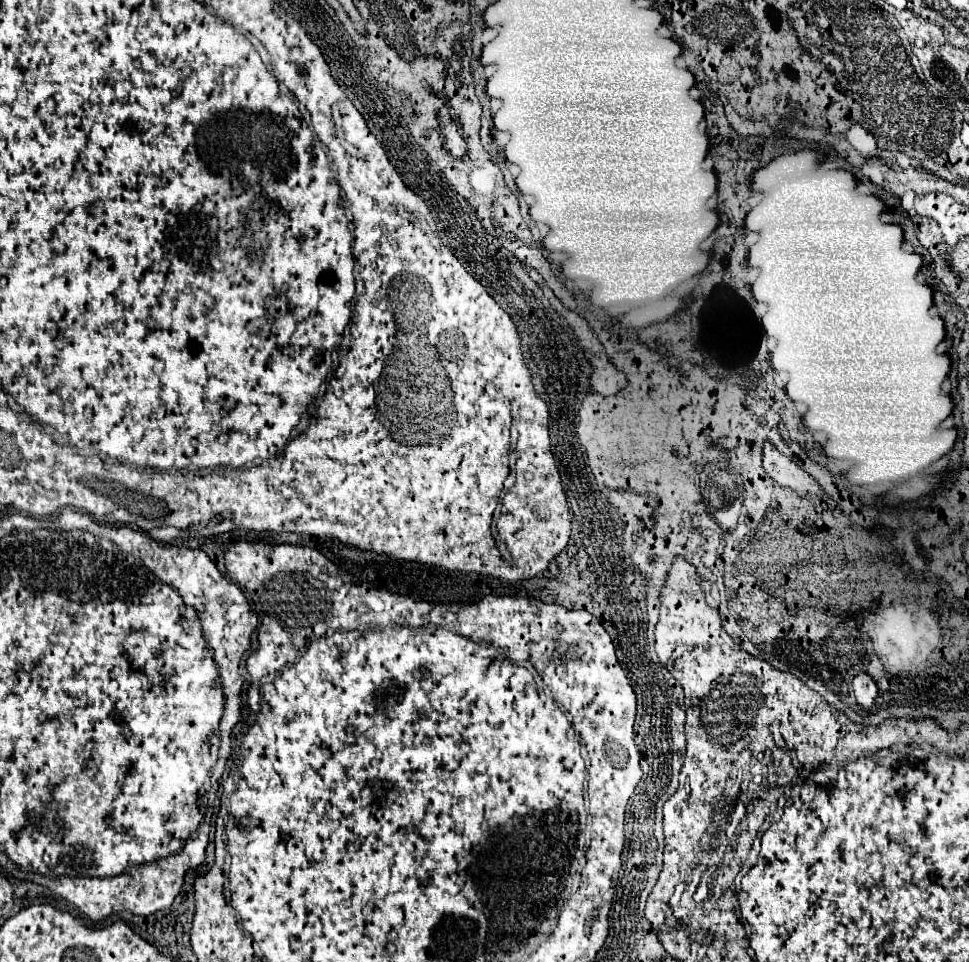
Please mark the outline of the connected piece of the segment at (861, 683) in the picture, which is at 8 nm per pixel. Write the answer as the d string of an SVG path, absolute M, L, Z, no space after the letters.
M860 672L852 680L852 688L854 688L854 694L856 694L856 700L858 700L860 708L868 712L872 708L872 704L874 704L876 694L878 694L874 678L870 674L866 674L866 672Z

